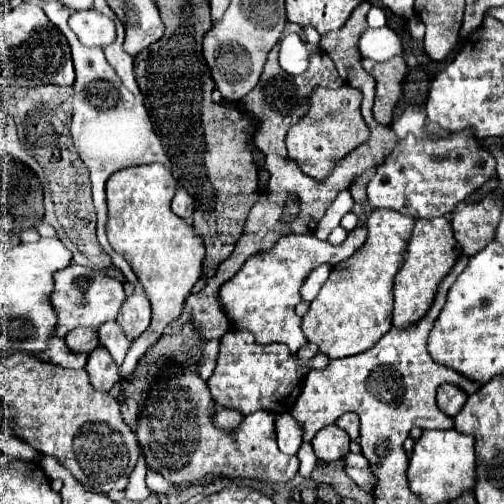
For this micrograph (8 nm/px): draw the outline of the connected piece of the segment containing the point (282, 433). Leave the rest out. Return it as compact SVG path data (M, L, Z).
M290 413L276 415L276 435L278 435L278 447L282 453L287 455L298 453L302 443L302 425Z

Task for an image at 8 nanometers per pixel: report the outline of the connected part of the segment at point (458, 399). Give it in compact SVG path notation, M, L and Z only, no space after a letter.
M442 385L438 389L438 395L436 395L436 401L438 401L438 407L448 415L448 417L454 417L462 405L466 403L466 393L460 391L456 385Z

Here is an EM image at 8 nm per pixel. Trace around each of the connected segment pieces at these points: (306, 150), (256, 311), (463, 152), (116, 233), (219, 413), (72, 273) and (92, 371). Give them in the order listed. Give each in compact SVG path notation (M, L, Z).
M342 85L340 89L316 87L312 91L310 111L296 125L292 125L286 137L288 157L296 161L306 175L318 181L326 179L326 175L344 155L348 155L368 139L368 127L360 115L360 101L362 93L350 85Z
M356 227L348 233L348 239L334 247L328 241L320 241L312 233L308 235L284 235L270 251L252 255L244 267L220 287L218 301L224 307L226 317L232 323L234 331L248 331L254 335L256 343L284 343L288 345L290 353L296 355L300 347L308 343L300 329L300 317L296 315L294 307L302 301L300 287L310 275L310 271L322 263L340 263L348 259L362 243L366 241L366 229Z
M470 131L462 133L452 133L450 137L424 137L416 139L414 135L408 135L406 139L398 141L390 157L378 167L374 179L368 183L368 203L378 209L378 207L388 207L396 209L404 215L412 215L416 219L432 219L432 217L442 217L450 213L464 197L468 197L472 191L482 187L492 175L496 173L496 159L478 147L474 135Z
M140 165L130 167L124 171L114 173L106 183L106 195L108 195L108 241L116 253L120 253L136 273L138 281L142 283L146 295L148 293L190 293L194 283L200 279L202 273L202 257L204 257L204 245L202 239L194 233L192 225L188 225L184 219L176 217L170 209L172 193L176 191L176 181L172 173L160 165Z
M216 405L216 417L214 417L216 425L224 431L232 431L240 421L242 421L242 415L234 409L226 409L222 405Z
M68 265L62 271L54 273L54 291L50 295L50 303L58 315L56 333L64 337L76 327L100 329L108 321L116 321L116 315L126 299L124 287L114 277L108 277L100 271L82 265Z
M102 347L94 349L88 355L88 363L86 363L86 373L90 377L90 385L98 391L110 391L112 385L120 379L118 375L118 365L114 363L114 359L110 357L110 353Z

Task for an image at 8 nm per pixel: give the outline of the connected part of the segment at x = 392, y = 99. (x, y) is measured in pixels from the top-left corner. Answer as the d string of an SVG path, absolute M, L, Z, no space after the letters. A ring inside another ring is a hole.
M392 57L384 63L372 59L362 59L364 69L376 79L376 101L374 101L374 119L380 125L390 125L392 109L402 95L402 79L406 75L406 63L402 57Z

